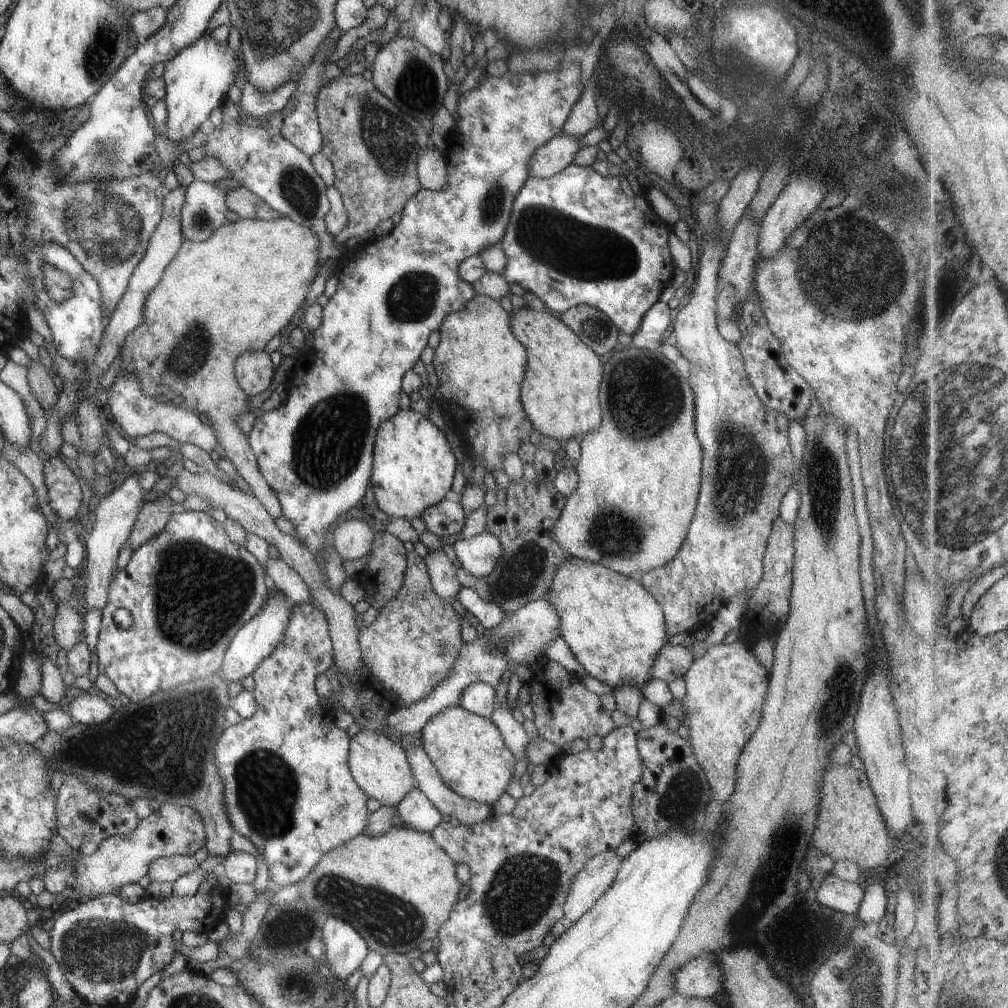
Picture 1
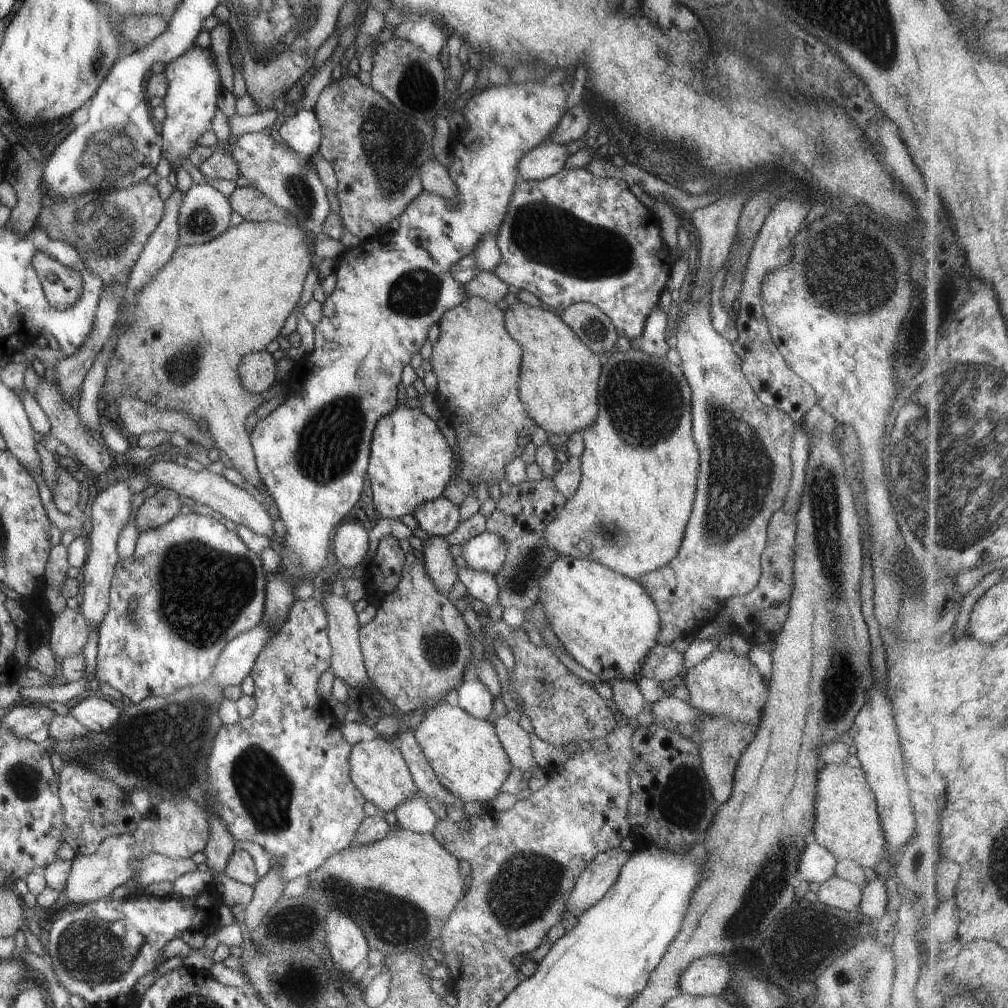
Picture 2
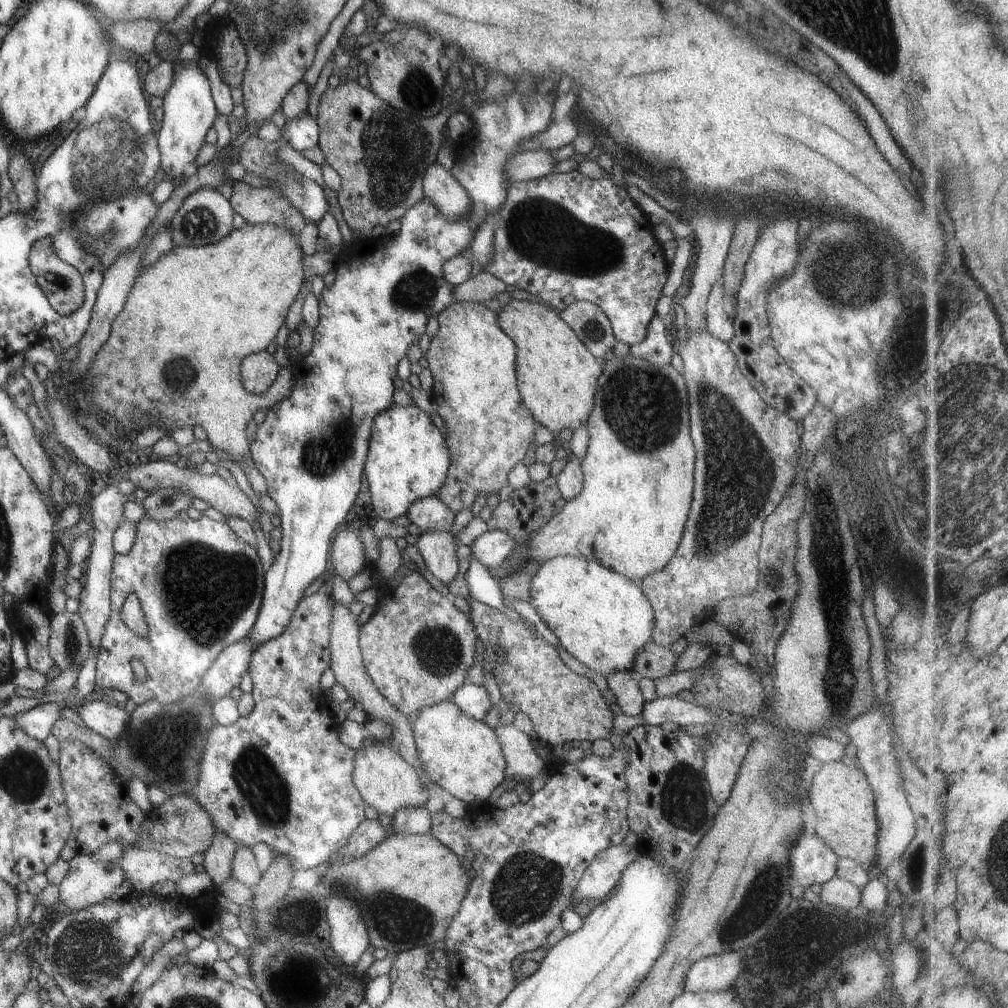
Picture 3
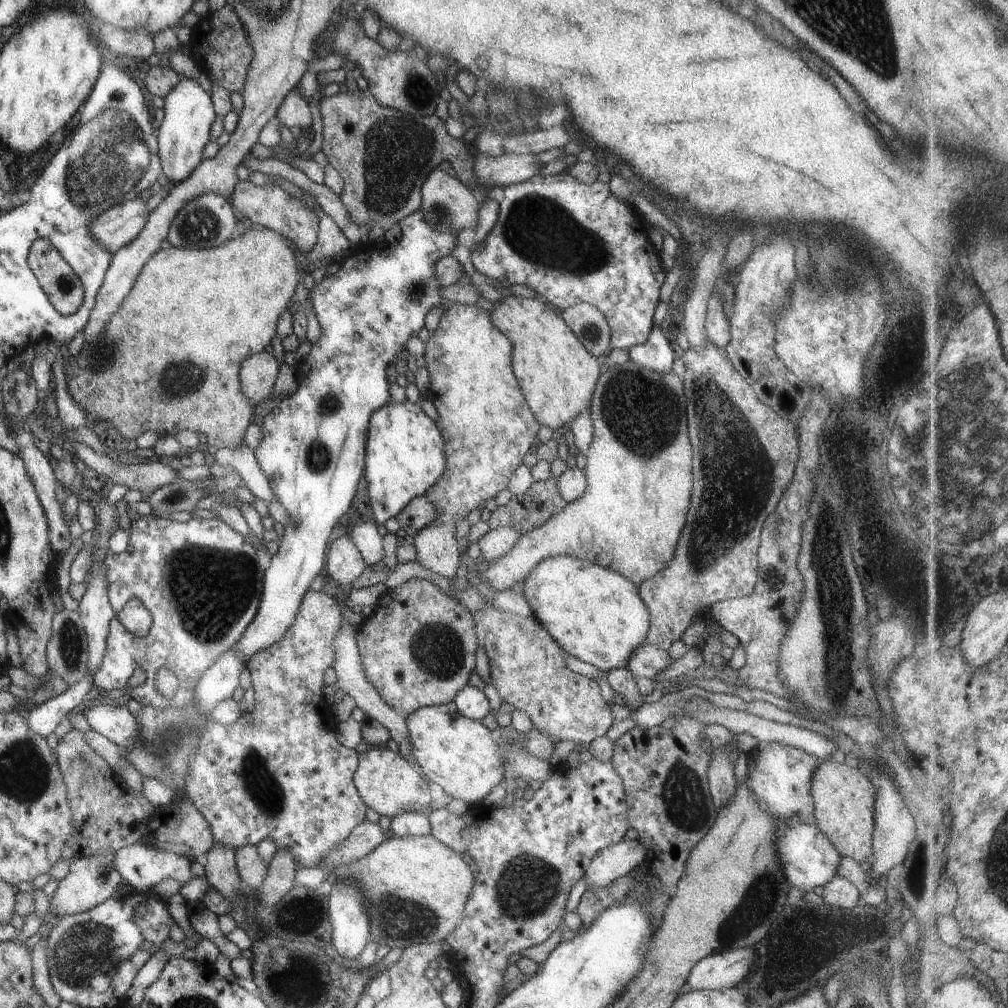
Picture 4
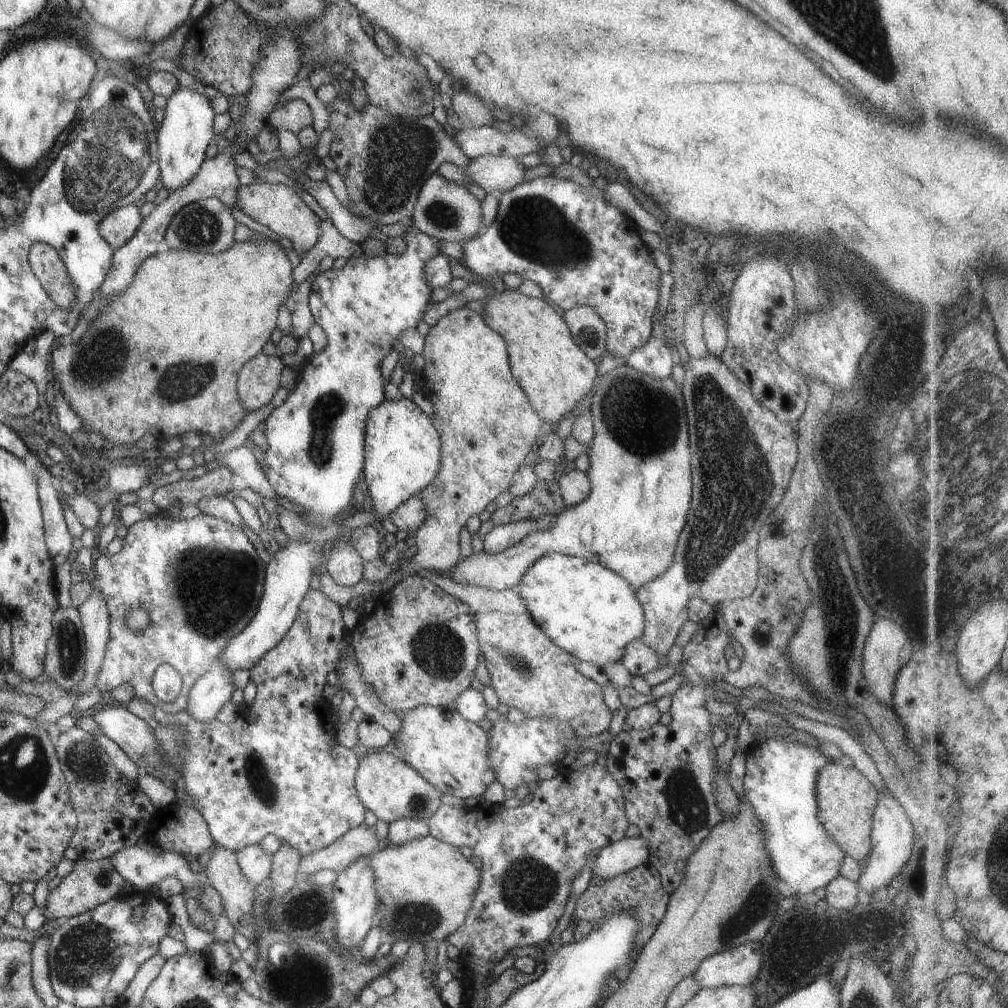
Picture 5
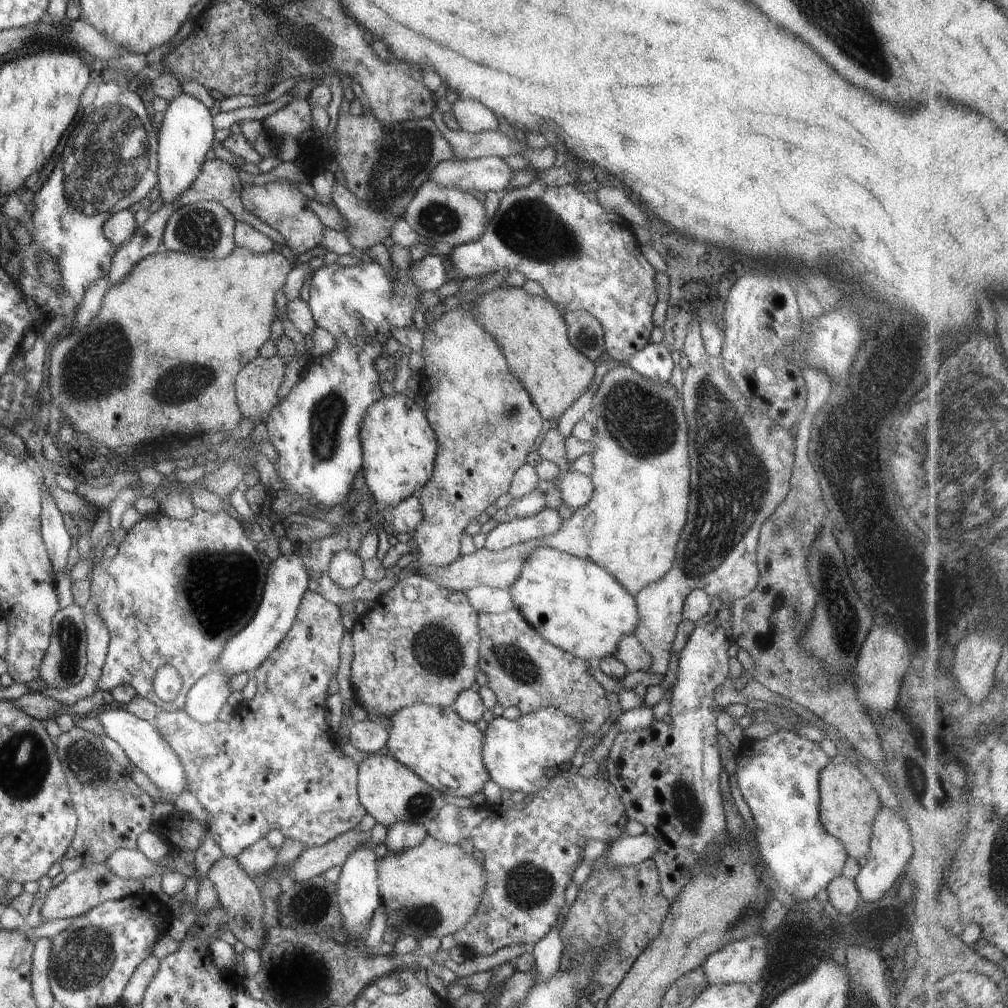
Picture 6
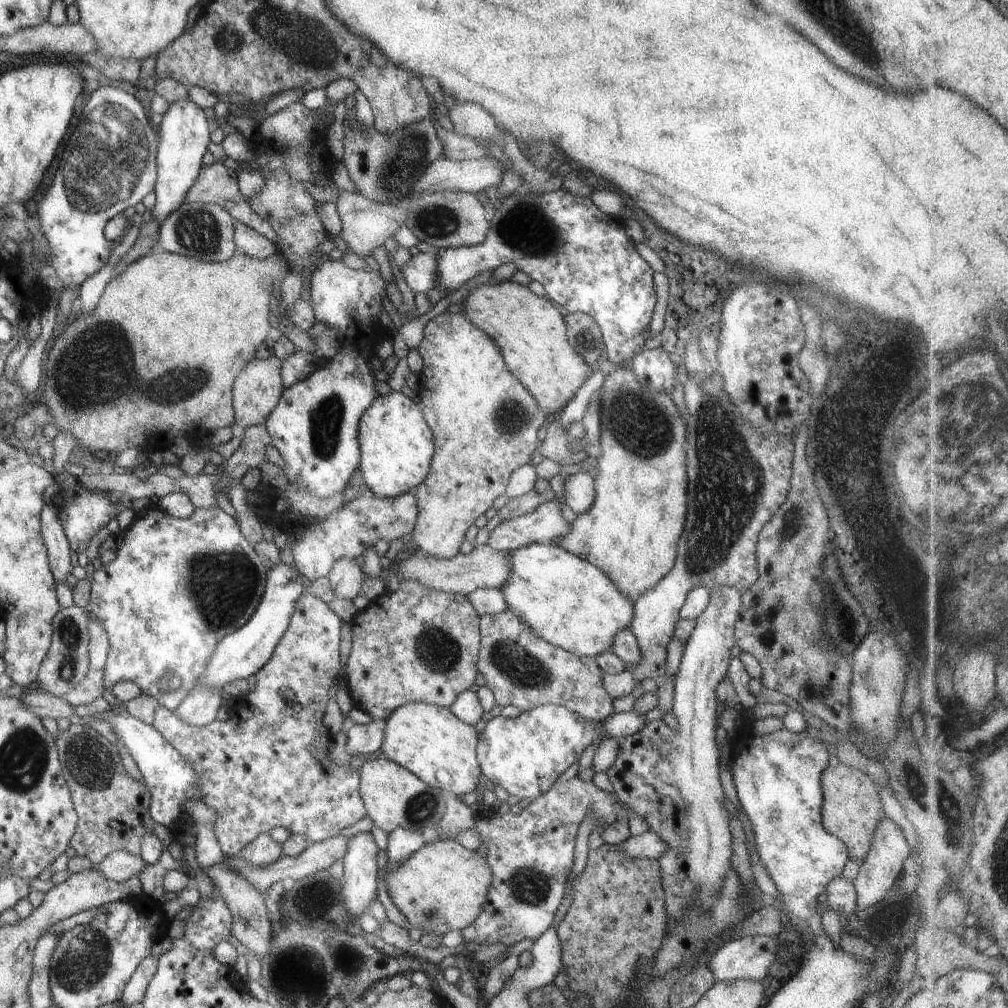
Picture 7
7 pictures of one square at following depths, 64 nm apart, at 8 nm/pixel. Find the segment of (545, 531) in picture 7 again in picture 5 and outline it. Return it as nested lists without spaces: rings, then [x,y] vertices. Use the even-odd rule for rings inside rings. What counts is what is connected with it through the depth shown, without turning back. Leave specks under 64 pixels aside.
[[[545,514],[538,519],[524,519],[496,525],[485,534],[483,550],[496,554],[520,542],[525,536],[548,530],[557,521],[557,515]]]

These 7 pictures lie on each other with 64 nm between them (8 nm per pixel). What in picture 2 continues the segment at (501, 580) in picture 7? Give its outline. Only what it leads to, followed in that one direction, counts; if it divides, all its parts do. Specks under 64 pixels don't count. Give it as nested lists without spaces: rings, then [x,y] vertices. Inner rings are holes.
[[[629,349],[626,352],[616,352],[604,364],[604,370],[598,385],[598,414],[591,425],[583,428],[585,449],[581,458],[581,481],[578,490],[566,501],[558,516],[545,528],[544,542],[559,555],[570,555],[577,559],[599,562],[605,567],[615,570],[628,578],[639,580],[643,574],[662,568],[670,562],[678,552],[686,522],[692,512],[694,504],[694,490],[696,490],[696,474],[698,474],[698,448],[692,438],[692,414],[690,414],[690,386],[680,367],[670,364],[664,358],[654,358],[649,354]]]

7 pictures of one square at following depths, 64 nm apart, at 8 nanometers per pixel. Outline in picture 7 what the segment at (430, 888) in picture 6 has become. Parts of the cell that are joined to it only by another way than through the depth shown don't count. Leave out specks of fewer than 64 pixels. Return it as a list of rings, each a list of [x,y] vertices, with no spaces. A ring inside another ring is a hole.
[[[456,838],[438,842],[428,841],[399,867],[390,869],[386,866],[386,869],[385,881],[392,902],[404,914],[411,926],[422,928],[424,934],[445,935],[451,930],[462,930],[472,924],[482,912],[489,886],[493,881],[493,872],[487,858],[476,850],[462,847]]]

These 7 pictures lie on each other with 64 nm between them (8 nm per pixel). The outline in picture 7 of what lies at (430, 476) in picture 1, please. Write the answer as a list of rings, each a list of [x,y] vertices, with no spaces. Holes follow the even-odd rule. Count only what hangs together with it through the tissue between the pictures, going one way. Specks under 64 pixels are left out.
[[[402,391],[378,395],[358,421],[358,440],[365,483],[379,497],[395,497],[414,488],[426,478],[435,451],[435,438],[424,420],[421,405]]]

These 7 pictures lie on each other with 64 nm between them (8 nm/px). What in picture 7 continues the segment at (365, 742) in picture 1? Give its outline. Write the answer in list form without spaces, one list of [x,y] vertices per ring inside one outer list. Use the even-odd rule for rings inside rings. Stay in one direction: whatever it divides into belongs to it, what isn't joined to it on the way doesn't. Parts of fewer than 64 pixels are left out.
[[[386,756],[368,759],[359,771],[359,791],[373,824],[391,833],[397,826],[429,833],[444,816],[445,792],[420,780],[408,769],[392,762]]]

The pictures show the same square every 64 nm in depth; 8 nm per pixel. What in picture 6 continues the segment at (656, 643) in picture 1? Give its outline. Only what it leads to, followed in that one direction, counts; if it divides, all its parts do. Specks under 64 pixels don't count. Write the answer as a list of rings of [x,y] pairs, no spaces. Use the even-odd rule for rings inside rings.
[[[534,547],[523,560],[515,581],[509,586],[511,601],[522,616],[550,644],[559,646],[572,656],[597,664],[603,656],[615,655],[621,638],[637,629],[638,611],[633,597],[617,578],[590,559],[580,558],[561,550]]]

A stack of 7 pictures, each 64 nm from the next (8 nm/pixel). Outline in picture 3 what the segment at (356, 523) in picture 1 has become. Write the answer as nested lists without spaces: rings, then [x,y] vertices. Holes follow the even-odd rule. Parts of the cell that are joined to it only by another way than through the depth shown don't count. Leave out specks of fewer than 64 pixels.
[[[342,530],[332,543],[332,566],[335,574],[345,581],[356,576],[366,565],[364,545],[359,537],[360,531]]]

